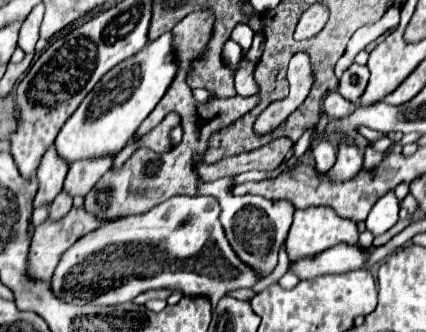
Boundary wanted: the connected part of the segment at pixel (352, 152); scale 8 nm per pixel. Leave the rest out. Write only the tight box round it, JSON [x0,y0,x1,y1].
[327,143,363,181]

